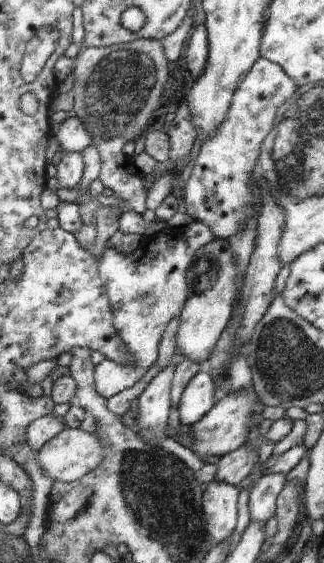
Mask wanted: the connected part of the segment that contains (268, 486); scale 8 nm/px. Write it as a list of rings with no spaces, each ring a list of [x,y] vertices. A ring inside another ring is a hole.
[[[267,474],[250,487],[248,507],[251,520],[267,523],[276,512],[276,501],[287,477]]]

